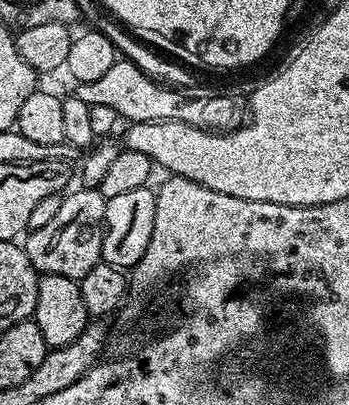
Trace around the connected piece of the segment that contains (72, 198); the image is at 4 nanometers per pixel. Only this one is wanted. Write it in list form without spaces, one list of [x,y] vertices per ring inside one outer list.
[[[77,188],[74,194],[66,193],[59,204],[59,212],[43,228],[29,230],[24,235],[23,245],[27,252],[27,260],[36,268],[38,275],[54,274],[55,276],[67,276],[80,280],[95,268],[95,264],[101,261],[101,241],[105,235],[105,203],[107,199],[97,188]]]

